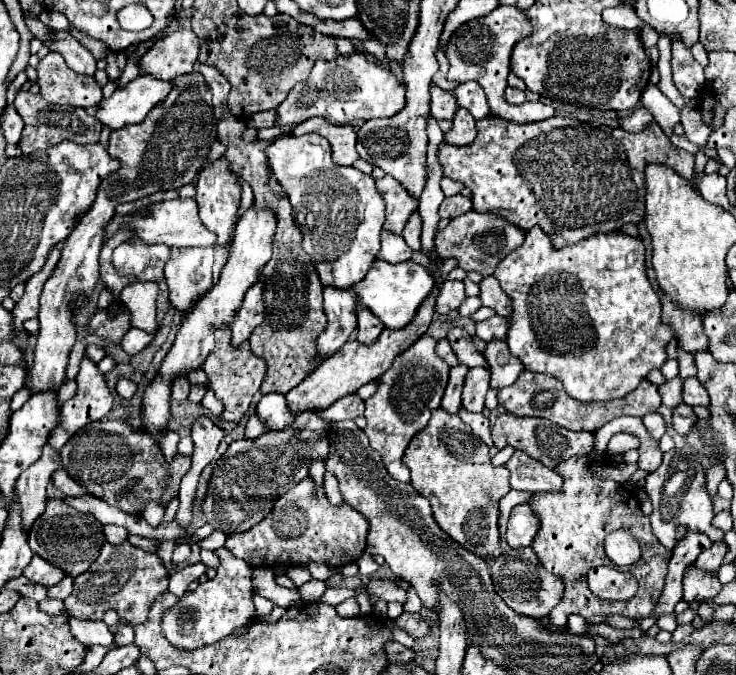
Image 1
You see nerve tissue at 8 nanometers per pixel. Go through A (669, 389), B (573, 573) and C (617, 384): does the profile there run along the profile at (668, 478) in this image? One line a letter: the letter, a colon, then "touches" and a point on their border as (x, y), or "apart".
A: apart
B: touches (656, 537)
C: apart

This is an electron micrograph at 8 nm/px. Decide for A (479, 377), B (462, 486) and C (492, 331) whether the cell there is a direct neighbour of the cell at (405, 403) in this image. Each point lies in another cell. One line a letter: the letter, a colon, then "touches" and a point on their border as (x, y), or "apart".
A: apart
B: touches (412, 440)
C: apart

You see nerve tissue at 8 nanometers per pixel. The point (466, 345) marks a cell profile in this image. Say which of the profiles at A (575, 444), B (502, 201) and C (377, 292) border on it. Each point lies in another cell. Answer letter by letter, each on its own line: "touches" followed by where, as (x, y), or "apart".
A: apart
B: apart
C: apart

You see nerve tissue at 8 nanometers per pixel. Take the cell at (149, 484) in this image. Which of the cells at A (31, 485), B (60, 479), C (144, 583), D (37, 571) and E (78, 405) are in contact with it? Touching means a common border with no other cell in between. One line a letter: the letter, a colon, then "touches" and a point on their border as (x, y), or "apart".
A: touches (60, 460)
B: touches (73, 479)
C: apart
D: apart
E: touches (78, 430)

